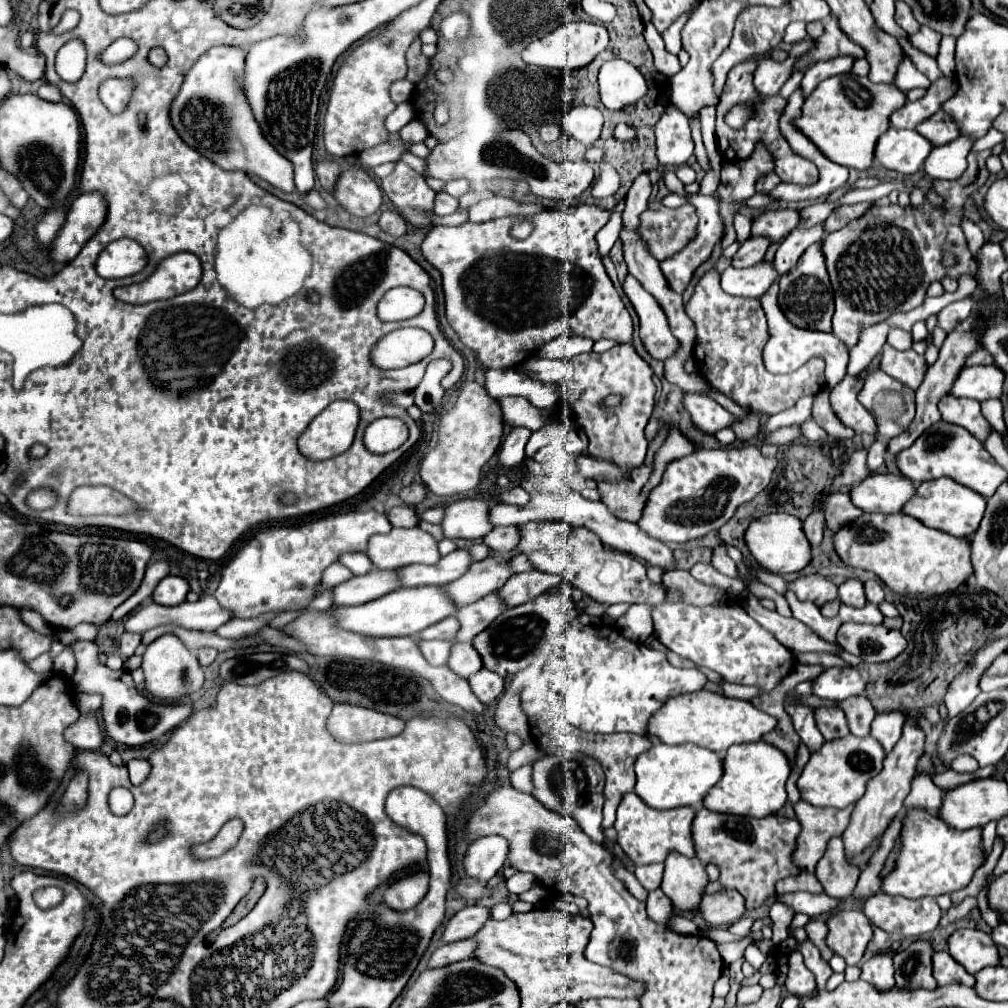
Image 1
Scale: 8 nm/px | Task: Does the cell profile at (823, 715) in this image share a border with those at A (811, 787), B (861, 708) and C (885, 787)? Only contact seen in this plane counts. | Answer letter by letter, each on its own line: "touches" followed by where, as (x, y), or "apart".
A: touches (839, 737)
B: touches (846, 718)
C: apart

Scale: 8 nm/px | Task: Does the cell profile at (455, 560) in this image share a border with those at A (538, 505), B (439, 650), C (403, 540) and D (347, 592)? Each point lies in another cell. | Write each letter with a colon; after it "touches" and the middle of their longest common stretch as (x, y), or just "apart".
A: apart
B: apart
C: touches (420, 563)
D: touches (400, 577)

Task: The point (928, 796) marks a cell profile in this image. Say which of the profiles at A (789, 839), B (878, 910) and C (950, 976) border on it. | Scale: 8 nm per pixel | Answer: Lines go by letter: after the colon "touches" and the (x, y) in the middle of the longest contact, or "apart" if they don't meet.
A: apart
B: apart
C: apart

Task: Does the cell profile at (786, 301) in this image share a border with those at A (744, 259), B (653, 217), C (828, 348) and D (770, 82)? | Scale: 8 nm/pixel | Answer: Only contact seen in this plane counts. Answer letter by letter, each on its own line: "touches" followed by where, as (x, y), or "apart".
A: apart
B: apart
C: touches (790, 321)
D: apart

